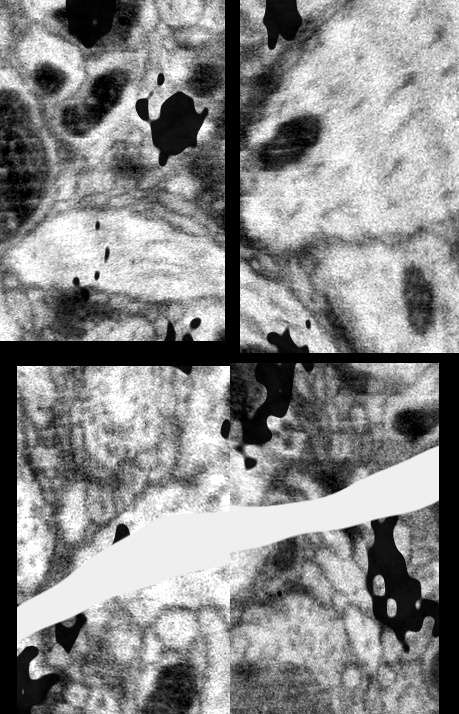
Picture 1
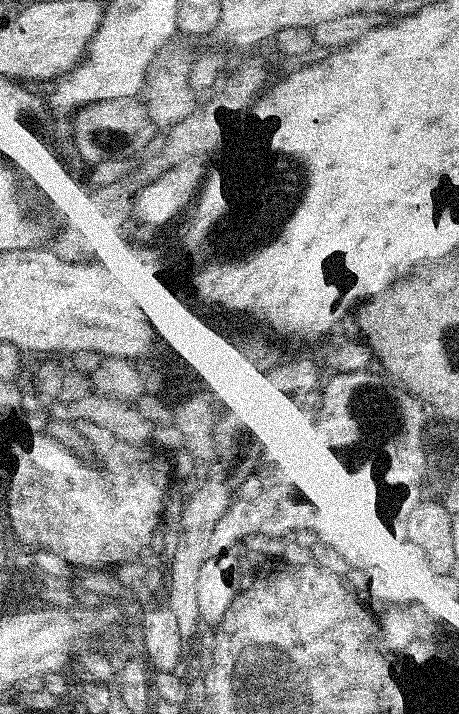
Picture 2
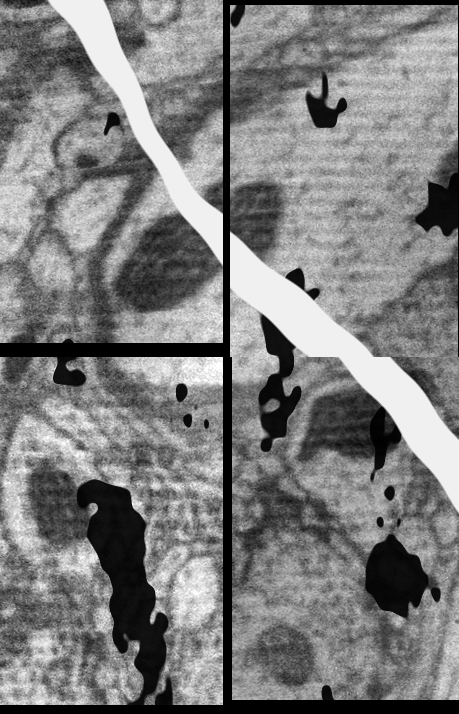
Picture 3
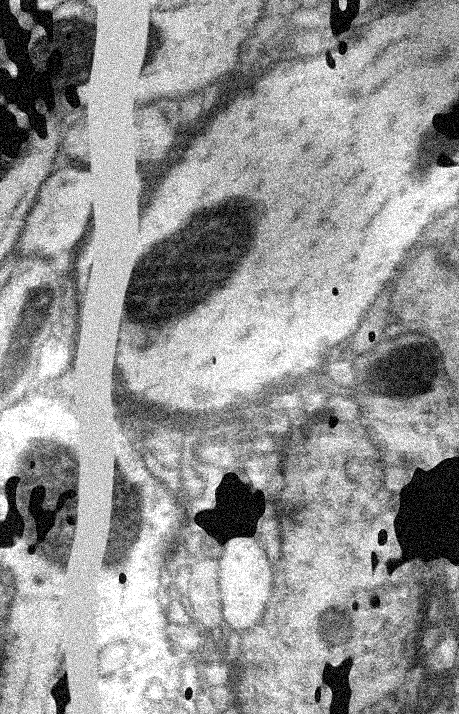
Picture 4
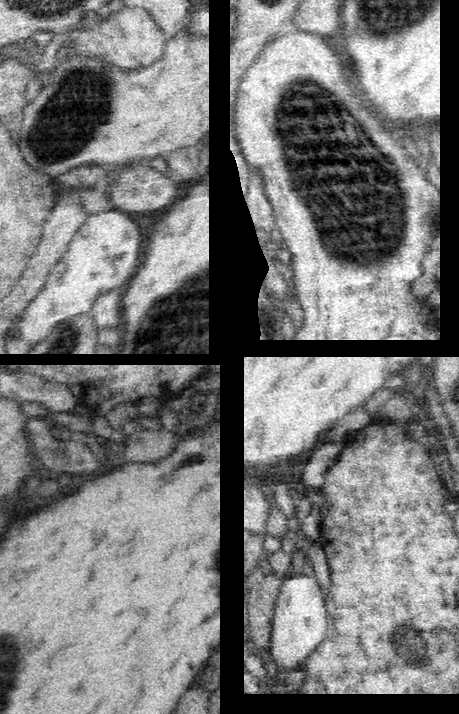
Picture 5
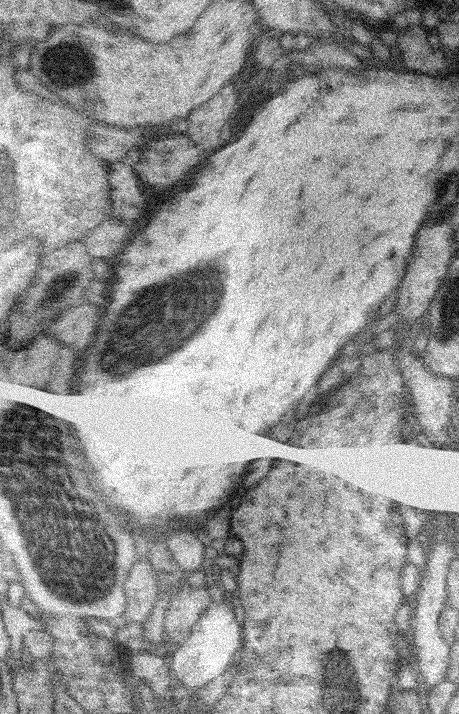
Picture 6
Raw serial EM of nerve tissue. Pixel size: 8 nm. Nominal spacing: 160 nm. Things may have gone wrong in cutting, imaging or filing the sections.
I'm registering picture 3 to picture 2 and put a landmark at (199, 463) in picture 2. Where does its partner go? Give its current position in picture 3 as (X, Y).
(187, 443)

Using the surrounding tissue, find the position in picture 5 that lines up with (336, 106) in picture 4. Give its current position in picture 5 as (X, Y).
(133, 509)

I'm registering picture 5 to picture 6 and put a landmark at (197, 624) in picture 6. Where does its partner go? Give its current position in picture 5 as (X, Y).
(285, 616)

